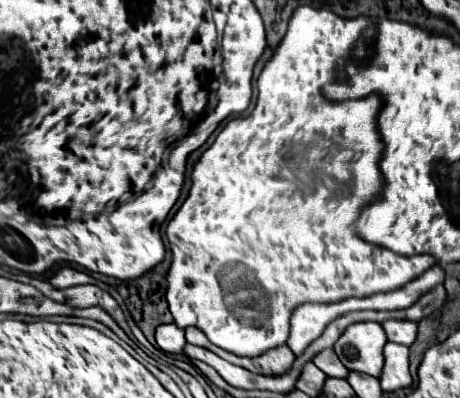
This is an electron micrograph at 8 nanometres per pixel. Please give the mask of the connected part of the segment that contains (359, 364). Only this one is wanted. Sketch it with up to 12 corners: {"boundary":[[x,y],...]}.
{"boundary":[[350,324],[334,342],[348,370],[378,376],[386,334]]}

